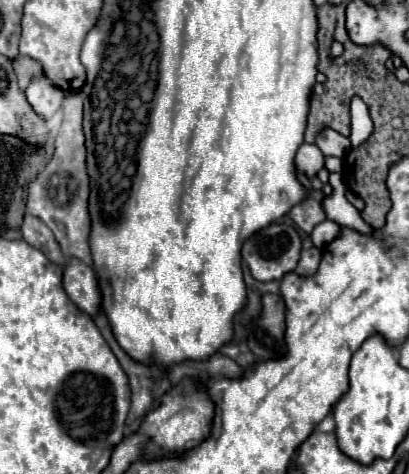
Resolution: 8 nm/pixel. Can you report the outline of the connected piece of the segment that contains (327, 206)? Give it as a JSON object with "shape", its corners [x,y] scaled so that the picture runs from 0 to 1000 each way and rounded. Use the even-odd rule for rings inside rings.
{"shape":[[[834,373],[809,378],[809,395],[814,395],[814,407],[790,416],[790,445],[795,445],[800,462],[829,470],[834,479],[868,483],[873,492],[907,496],[912,492],[912,479],[897,475],[883,462],[883,449],[844,420],[844,390],[839,390]]]}

